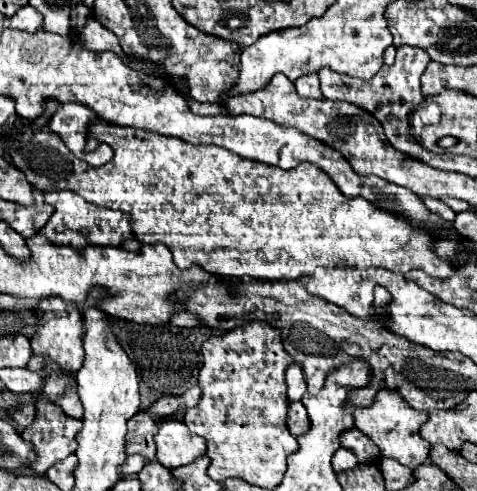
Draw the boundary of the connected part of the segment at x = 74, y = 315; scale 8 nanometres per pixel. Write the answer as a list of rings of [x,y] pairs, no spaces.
[[[44,298],[40,300],[40,310],[36,312],[38,330],[32,338],[32,352],[40,356],[50,356],[62,370],[78,372],[84,362],[82,348],[82,314],[78,306],[66,304],[60,298]]]

